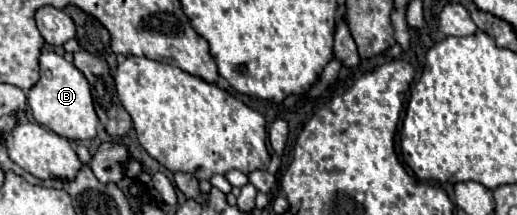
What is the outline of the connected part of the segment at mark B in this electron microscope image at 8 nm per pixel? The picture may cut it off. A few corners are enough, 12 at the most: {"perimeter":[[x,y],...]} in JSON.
{"perimeter":[[54,50],[40,56],[28,106],[68,140],[96,136],[84,74]]}

